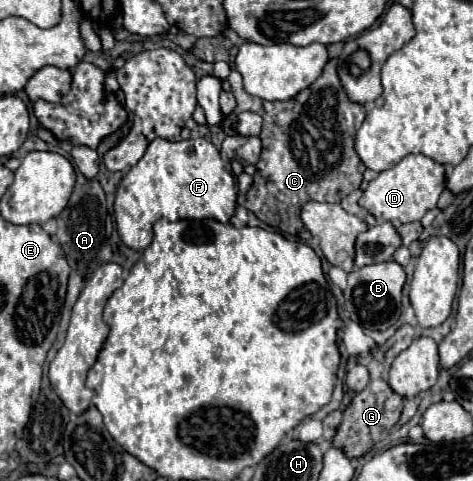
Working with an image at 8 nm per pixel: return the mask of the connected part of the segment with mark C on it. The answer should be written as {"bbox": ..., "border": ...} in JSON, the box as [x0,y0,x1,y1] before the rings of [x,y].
{"bbox":[227,61,365,235],"border":[[[335,61],[325,65],[321,77],[309,85],[309,89],[303,89],[295,99],[289,101],[271,103],[249,95],[243,89],[243,79],[235,69],[227,81],[237,99],[235,113],[255,111],[263,117],[263,131],[259,137],[265,143],[257,163],[257,173],[251,189],[237,197],[237,203],[255,213],[257,219],[279,229],[281,233],[297,235],[303,231],[299,213],[307,201],[317,199],[339,203],[345,195],[361,185],[361,159],[351,147],[351,139],[355,139],[355,133],[365,119],[365,109],[363,105],[351,103],[345,97],[335,71]]]}

